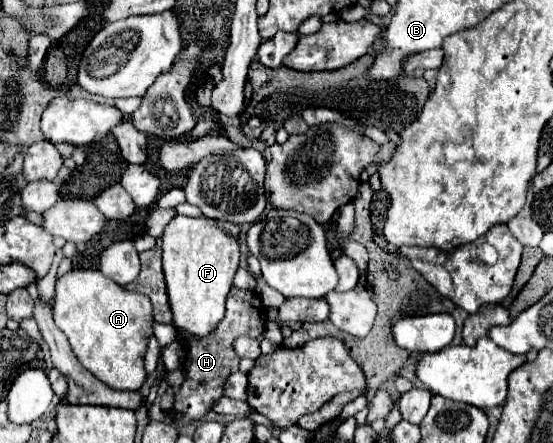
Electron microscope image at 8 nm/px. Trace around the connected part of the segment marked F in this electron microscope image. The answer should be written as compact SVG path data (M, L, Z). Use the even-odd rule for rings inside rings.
M176 215L164 229L162 255L174 327L200 337L208 335L226 311L226 295L240 259L240 245L236 237L226 233L214 219Z

